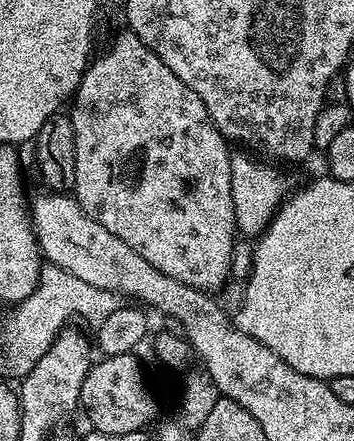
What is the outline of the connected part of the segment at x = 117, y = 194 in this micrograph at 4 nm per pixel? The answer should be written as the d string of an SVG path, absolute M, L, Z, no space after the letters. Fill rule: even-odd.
M122 29L113 39L113 44L90 62L85 68L85 75L81 78L81 83L77 86L77 93L71 100L71 108L68 117L75 129L75 185L73 191L79 206L107 233L115 233L139 257L144 257L146 261L151 261L159 273L167 273L167 277L175 277L175 281L183 281L183 285L191 285L195 289L206 293L217 293L217 290L231 279L232 255L235 244L235 213L233 212L233 198L231 197L231 147L230 144L221 136L219 129L209 119L207 105L199 101L199 93L195 89L187 89L163 61L139 37L134 31Z

